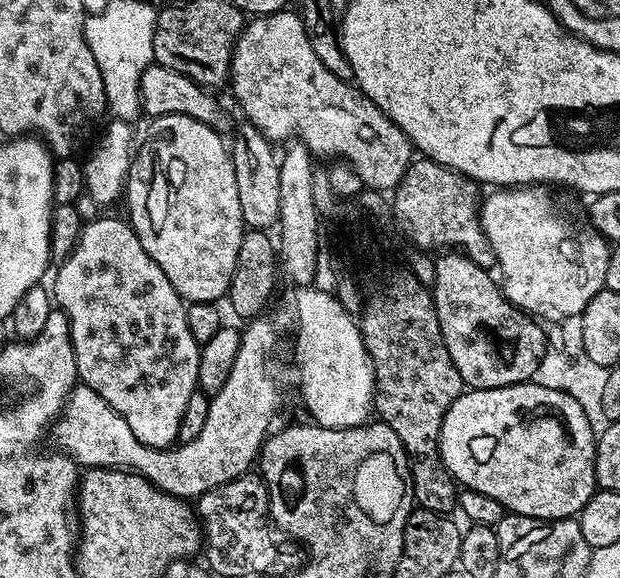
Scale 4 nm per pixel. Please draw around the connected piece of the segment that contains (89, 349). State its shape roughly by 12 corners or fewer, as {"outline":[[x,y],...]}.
{"outline":[[121,218],[50,293],[79,381],[142,444],[179,439],[201,343]]}

